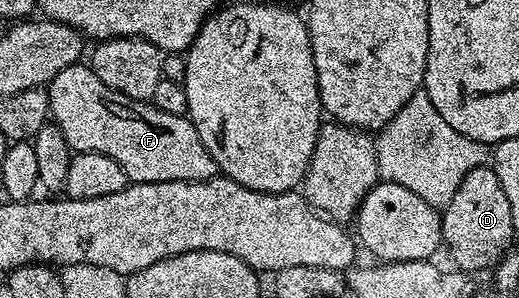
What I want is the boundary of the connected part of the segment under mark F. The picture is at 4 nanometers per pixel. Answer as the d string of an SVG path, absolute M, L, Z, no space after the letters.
M79 61L68 65L68 69L60 69L56 77L48 84L50 96L50 119L64 135L70 150L74 153L104 153L104 157L112 157L120 169L124 169L130 183L159 183L160 181L204 181L213 179L219 174L216 161L212 161L212 153L204 149L204 141L200 141L200 133L196 133L194 124L186 115L164 113L164 109L156 109L153 102L144 99L129 99L124 93L116 93L116 89L108 89L96 73L85 62Z

